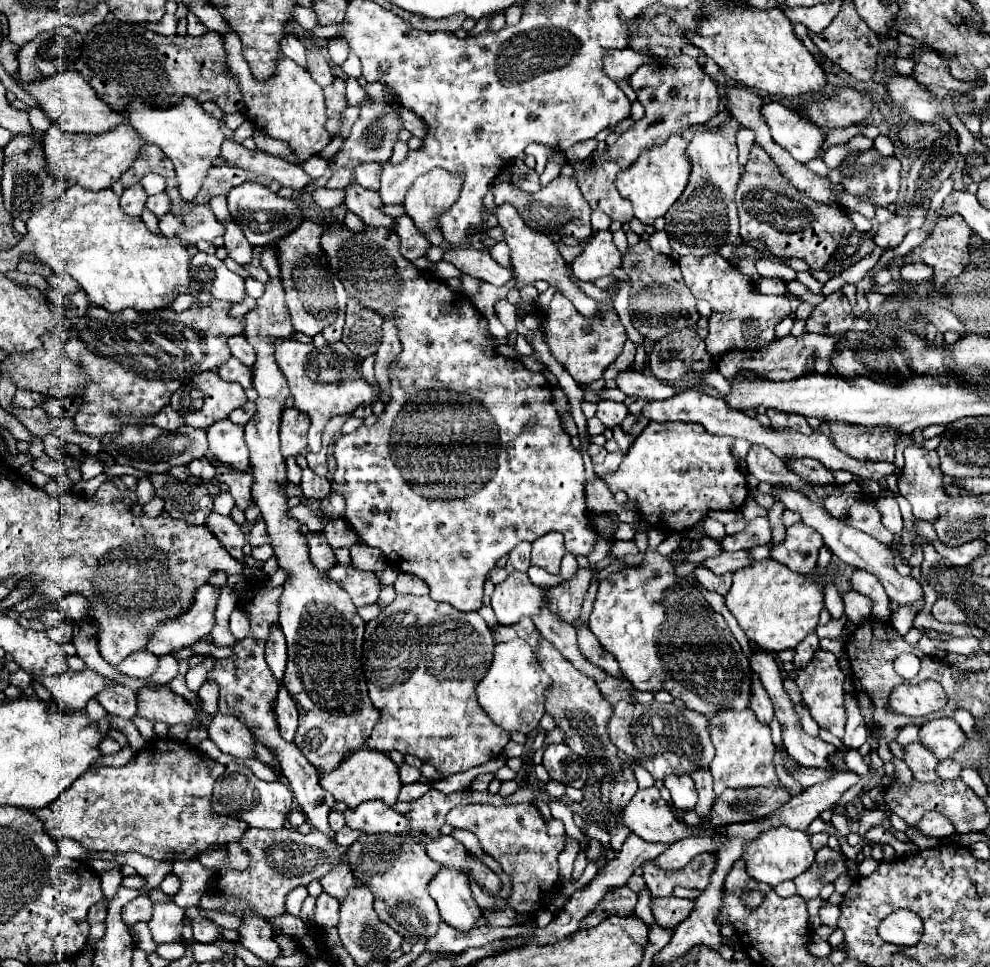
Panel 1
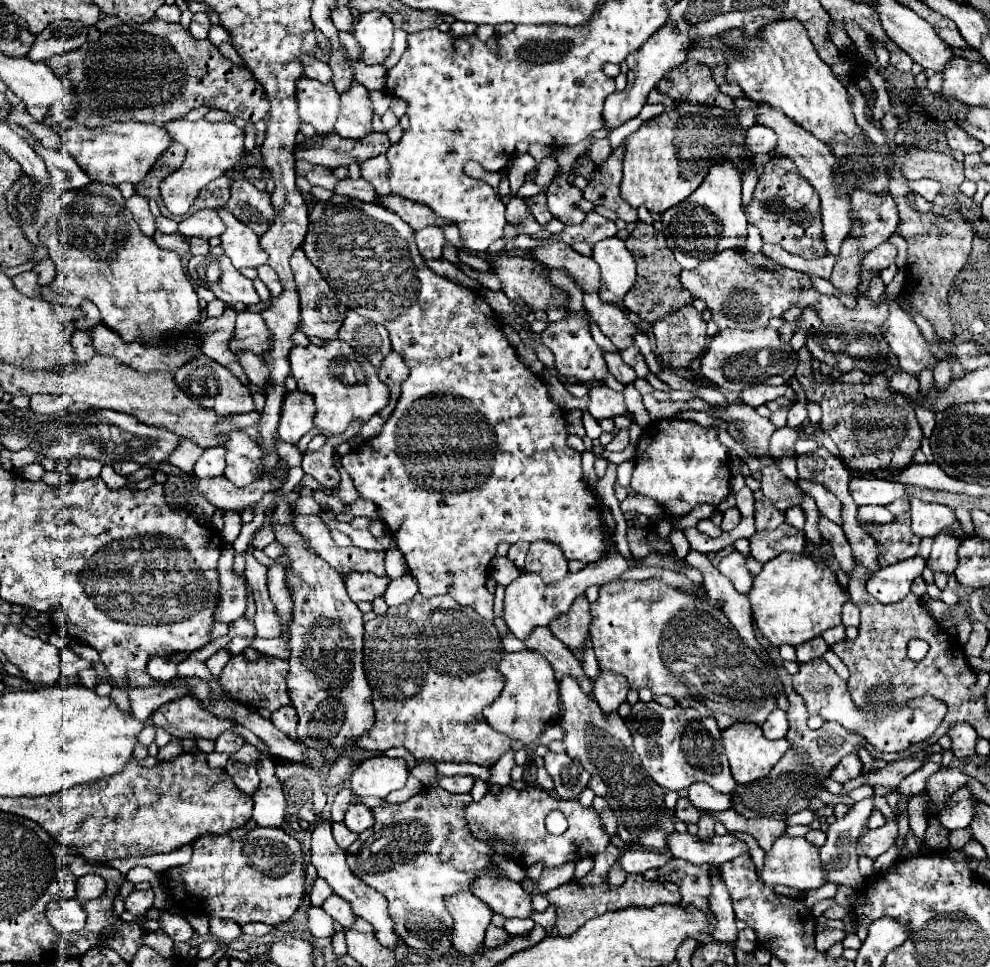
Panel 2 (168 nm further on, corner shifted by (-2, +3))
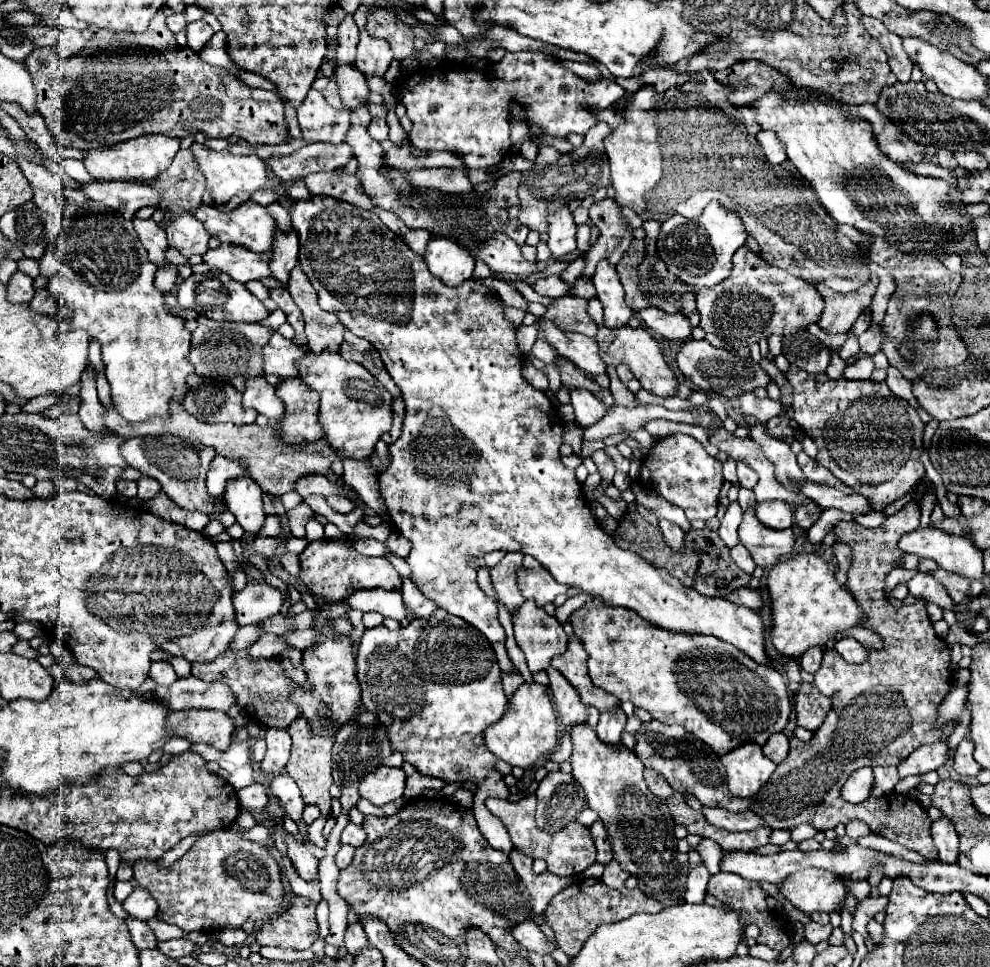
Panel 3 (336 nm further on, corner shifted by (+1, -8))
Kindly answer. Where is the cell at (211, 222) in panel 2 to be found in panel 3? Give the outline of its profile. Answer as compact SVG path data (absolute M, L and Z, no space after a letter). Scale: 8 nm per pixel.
M191 212L173 216L165 232L169 244L177 248L185 258L193 254L205 254L209 250L211 234L201 226L201 222Z

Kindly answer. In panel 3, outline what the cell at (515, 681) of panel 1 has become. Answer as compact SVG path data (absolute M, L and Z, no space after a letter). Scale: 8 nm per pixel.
M523 682L511 696L509 708L503 718L485 730L485 744L487 748L497 754L497 758L509 762L511 766L529 768L533 766L543 754L553 752L557 746L557 718L549 698L549 688L537 682Z

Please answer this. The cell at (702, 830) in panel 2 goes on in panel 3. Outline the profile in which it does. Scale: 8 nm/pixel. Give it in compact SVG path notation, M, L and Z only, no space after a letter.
M705 862L695 866L685 882L685 902L689 904L703 904L707 896L707 882L709 882L709 870Z

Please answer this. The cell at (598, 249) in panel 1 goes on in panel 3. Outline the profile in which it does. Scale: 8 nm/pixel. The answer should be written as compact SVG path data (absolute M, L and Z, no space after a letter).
M607 260L599 262L597 270L593 274L593 284L597 290L597 298L601 300L601 304L605 308L605 326L609 326L609 328L625 326L633 312L625 304L623 286L619 282L615 266L609 264Z

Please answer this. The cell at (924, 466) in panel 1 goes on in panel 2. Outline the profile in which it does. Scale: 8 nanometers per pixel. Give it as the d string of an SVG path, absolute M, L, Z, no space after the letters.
M912 499L910 507L912 507L912 533L918 535L920 539L936 537L940 531L948 531L950 535L956 535L956 539L960 541L970 537L960 527L950 507L936 503L922 503L920 499Z

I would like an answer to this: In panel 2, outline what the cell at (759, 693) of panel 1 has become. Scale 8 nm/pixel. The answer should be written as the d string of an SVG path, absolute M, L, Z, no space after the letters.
M776 709L770 713L768 721L762 725L762 731L768 739L782 739L786 737L786 731L788 731L788 721L786 721L786 713Z

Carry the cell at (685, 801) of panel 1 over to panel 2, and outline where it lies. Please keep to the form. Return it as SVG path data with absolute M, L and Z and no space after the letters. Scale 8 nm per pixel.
M694 783L692 787L688 787L688 799L692 801L694 807L702 809L702 811L726 811L732 809L732 795L724 795L714 791L712 787L708 787L706 783Z

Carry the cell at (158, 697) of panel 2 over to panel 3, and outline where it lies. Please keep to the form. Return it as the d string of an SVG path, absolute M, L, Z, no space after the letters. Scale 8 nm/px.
M193 676L179 678L171 686L159 686L147 696L157 698L169 710L213 708L227 712L235 704L231 690L223 682L201 682Z

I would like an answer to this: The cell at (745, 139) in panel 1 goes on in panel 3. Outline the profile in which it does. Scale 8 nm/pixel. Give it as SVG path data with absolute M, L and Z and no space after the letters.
M761 130L761 132L757 134L757 140L759 140L759 144L763 146L765 156L767 156L767 160L769 160L771 164L782 164L788 159L785 146L778 140L773 132Z

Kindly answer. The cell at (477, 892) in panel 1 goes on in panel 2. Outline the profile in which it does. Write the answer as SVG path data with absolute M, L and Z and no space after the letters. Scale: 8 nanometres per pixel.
M596 855L594 857L596 865L594 869L580 881L568 881L560 887L556 887L548 893L548 901L550 905L556 907L556 931L558 935L572 935L578 931L578 927L582 927L586 921L600 917L608 911L616 911L616 909L624 909L624 907L652 907L658 903L664 905L674 905L680 903L680 893L670 893L664 889L662 883L658 881L648 881L642 875L628 875L628 879L620 885L620 887L604 887L604 875L608 875L604 861L604 855Z

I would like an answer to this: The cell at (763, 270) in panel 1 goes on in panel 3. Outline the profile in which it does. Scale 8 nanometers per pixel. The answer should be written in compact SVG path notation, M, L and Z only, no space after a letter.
M849 337L839 351L839 357L844 361L853 355L859 353L858 340L854 337Z

